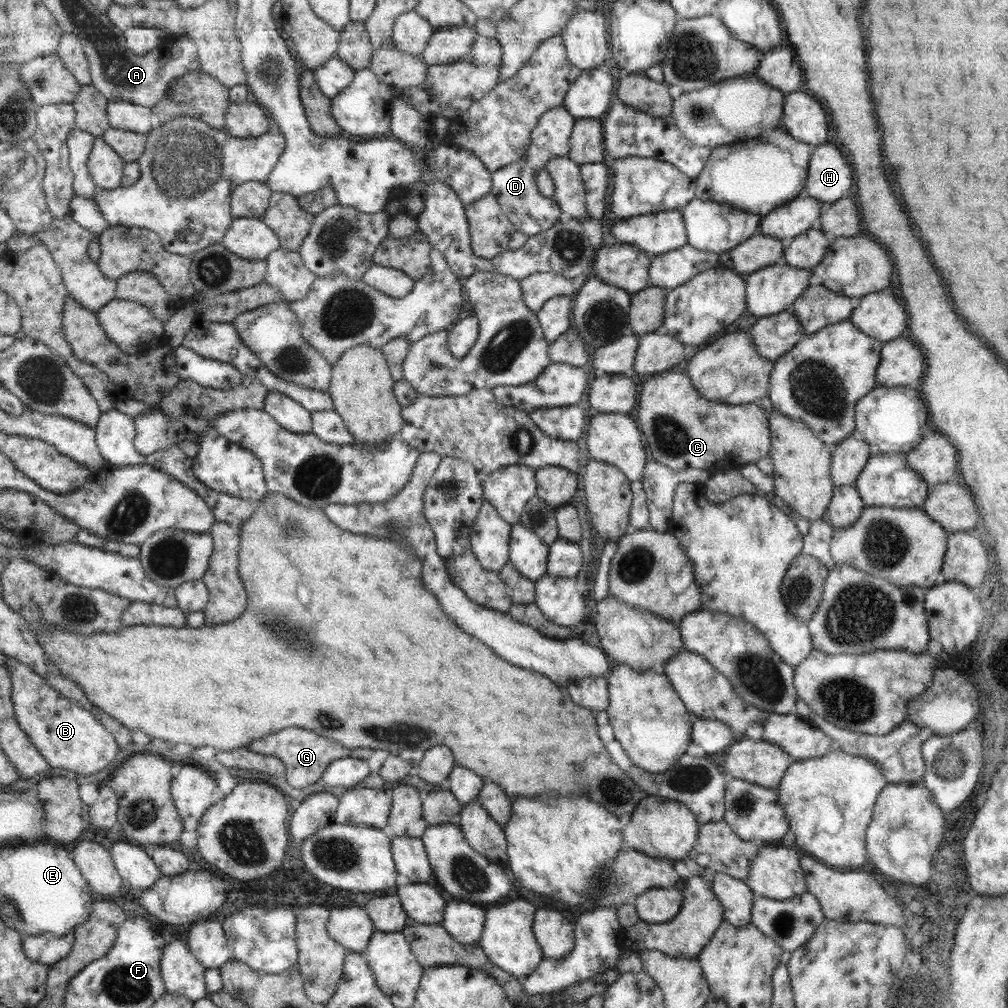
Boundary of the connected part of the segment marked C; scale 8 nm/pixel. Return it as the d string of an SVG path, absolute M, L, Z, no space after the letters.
M680 370L655 374L644 382L640 390L636 422L644 437L649 457L660 461L660 464L668 466L674 472L686 468L699 468L711 473L730 468L739 469L745 464L757 463L768 457L771 449L768 416L758 402L727 406L722 402L706 400L696 392L688 374Z

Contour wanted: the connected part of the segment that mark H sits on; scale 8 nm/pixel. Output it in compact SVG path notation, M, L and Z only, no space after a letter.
M818 146L811 152L803 194L822 204L848 197L854 186L852 167L834 146Z

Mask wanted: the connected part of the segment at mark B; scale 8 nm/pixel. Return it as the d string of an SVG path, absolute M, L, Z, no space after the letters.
M6 656L4 666L9 670L12 681L11 698L16 720L50 767L80 774L83 780L110 766L118 754L119 746L100 720L78 703L60 696L28 664Z

